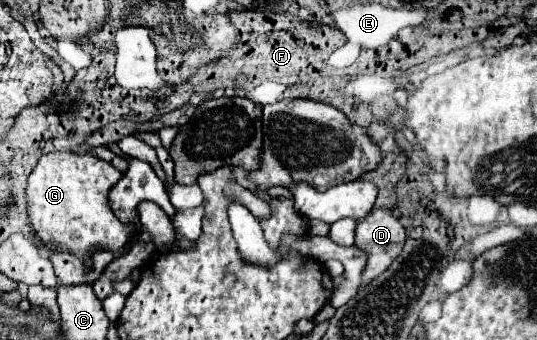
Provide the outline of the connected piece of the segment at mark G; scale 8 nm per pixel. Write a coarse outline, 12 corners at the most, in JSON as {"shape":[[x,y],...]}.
{"shape":[[42,155],[28,175],[36,237],[86,265],[136,229],[108,201],[122,171],[94,155]]}

